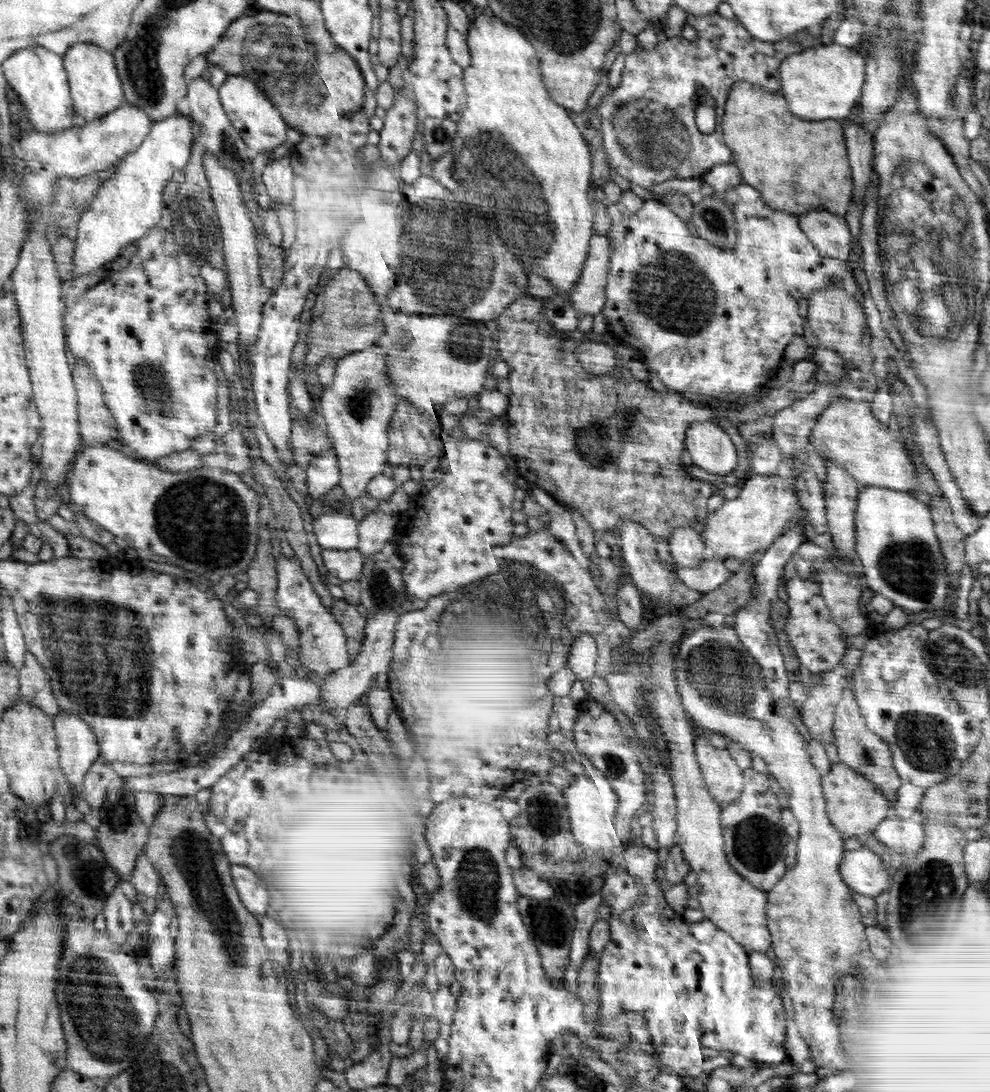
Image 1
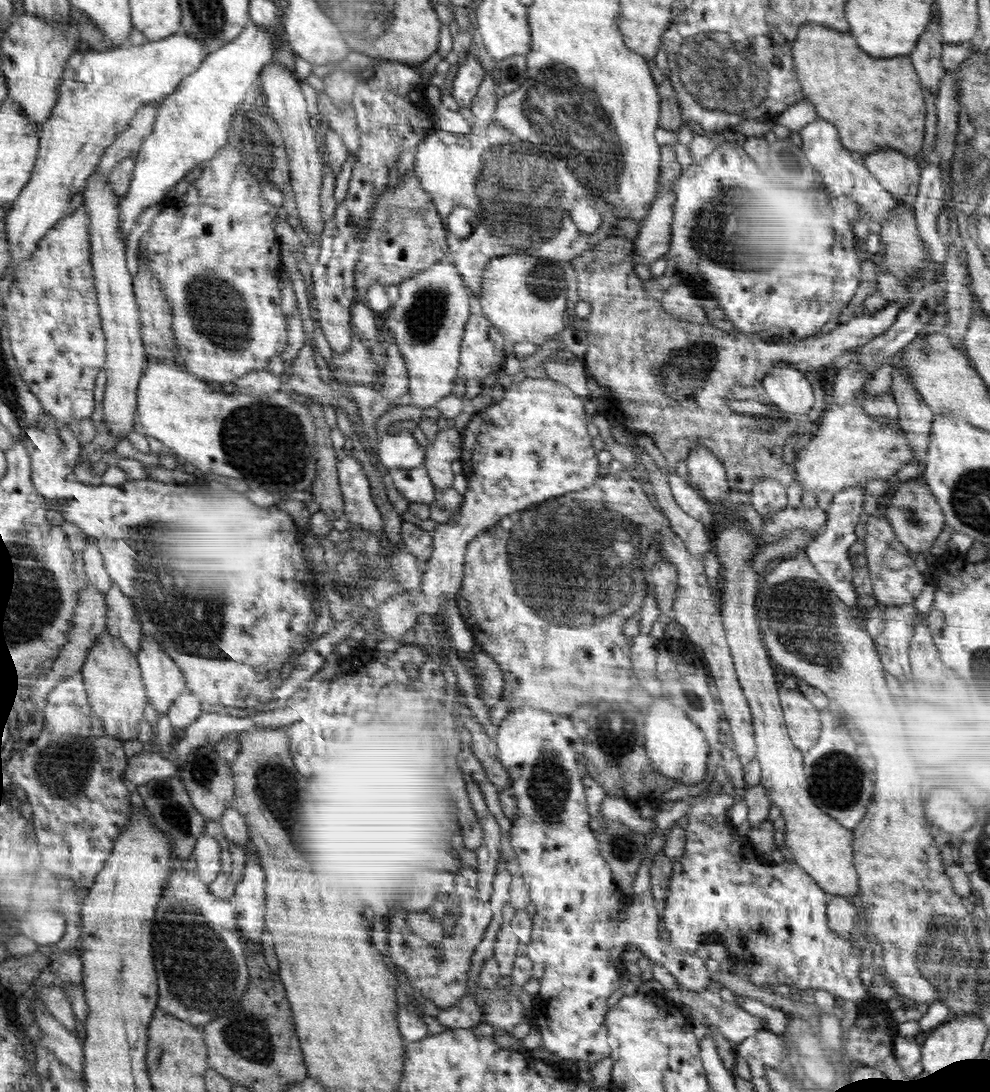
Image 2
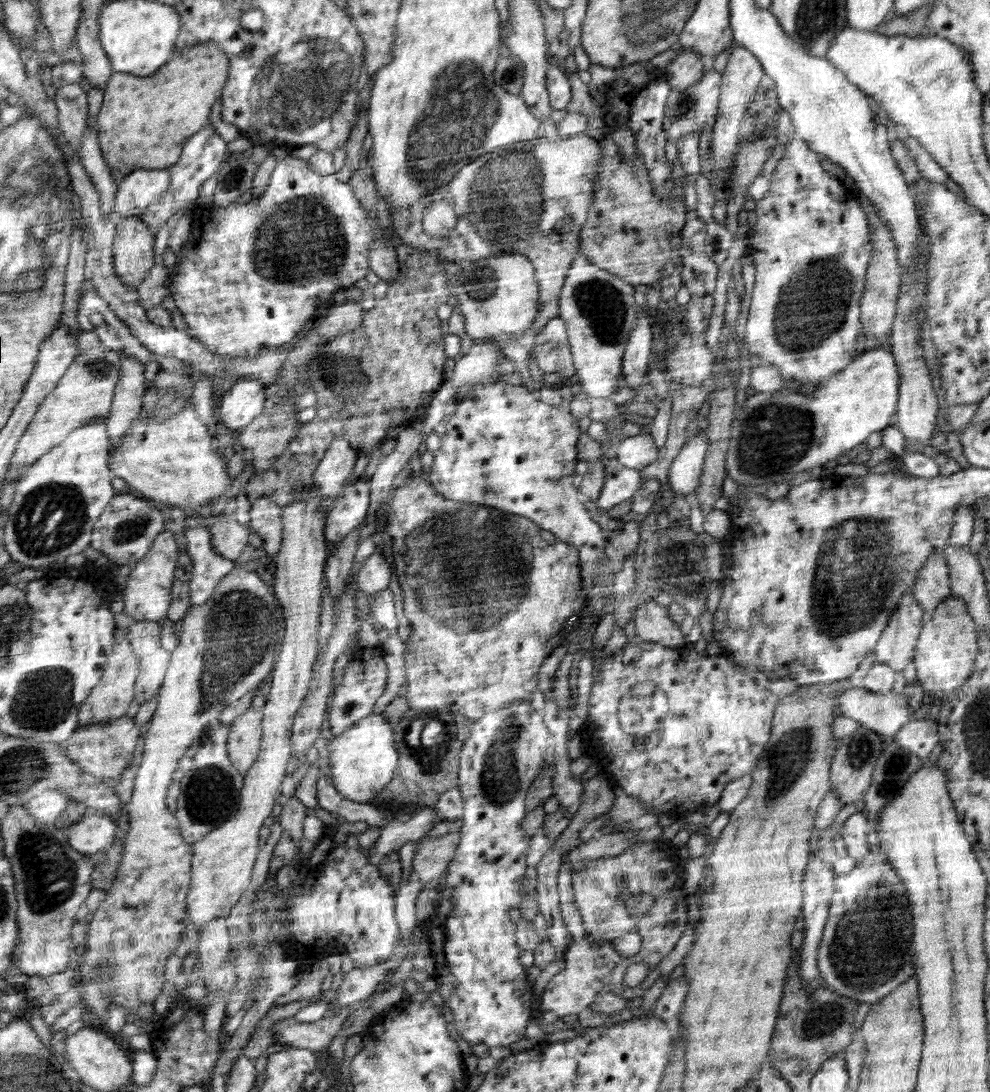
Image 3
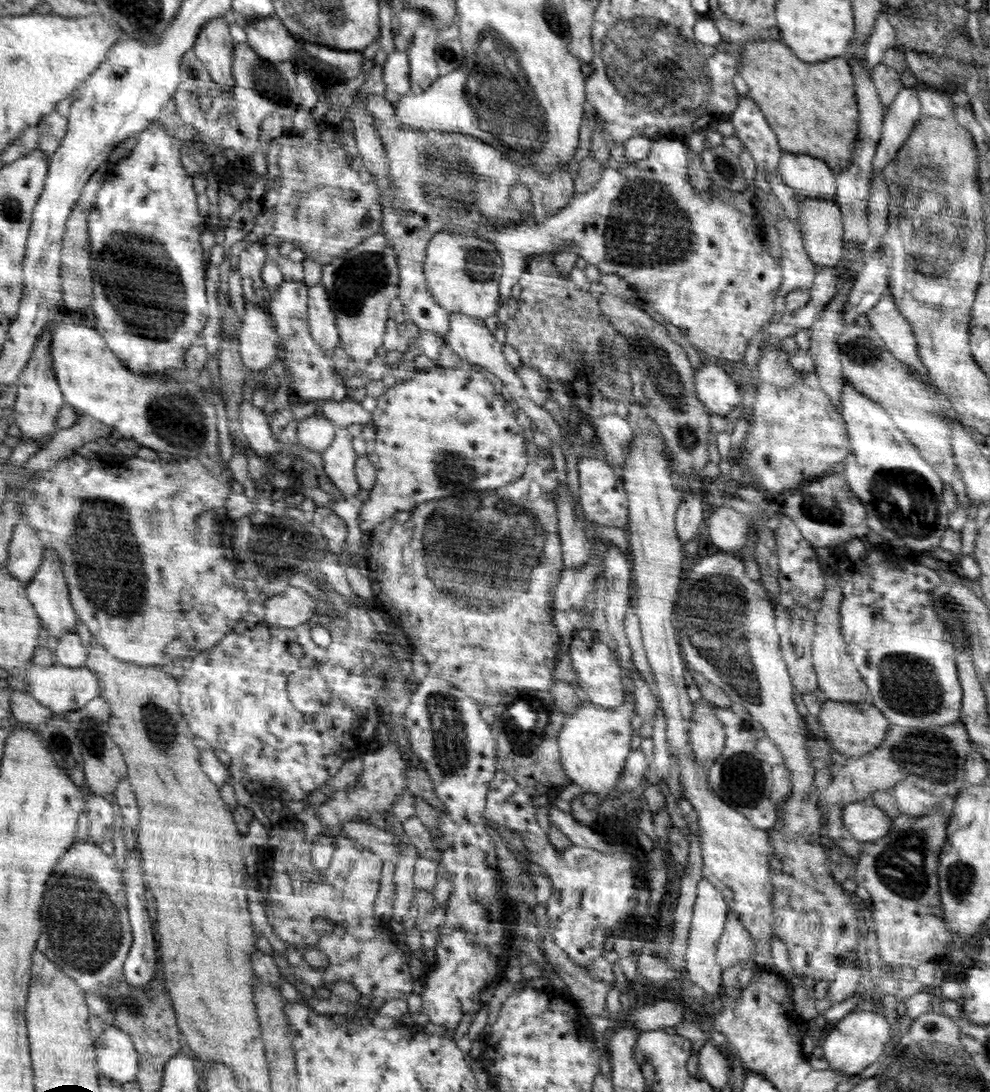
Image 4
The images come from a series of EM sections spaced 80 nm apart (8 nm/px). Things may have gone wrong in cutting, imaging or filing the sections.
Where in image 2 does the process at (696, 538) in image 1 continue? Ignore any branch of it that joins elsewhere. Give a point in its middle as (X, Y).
(768, 497)

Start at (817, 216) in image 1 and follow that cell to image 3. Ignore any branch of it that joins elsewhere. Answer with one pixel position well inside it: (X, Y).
(136, 191)

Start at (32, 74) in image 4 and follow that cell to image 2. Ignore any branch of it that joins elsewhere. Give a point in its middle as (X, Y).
(100, 92)

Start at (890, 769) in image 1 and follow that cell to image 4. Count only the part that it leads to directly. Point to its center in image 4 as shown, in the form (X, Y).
(841, 682)

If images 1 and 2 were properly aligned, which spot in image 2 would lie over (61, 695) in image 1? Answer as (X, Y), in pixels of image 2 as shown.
(146, 635)

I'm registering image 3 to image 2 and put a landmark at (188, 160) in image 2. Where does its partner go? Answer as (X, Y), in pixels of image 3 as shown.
(838, 152)

